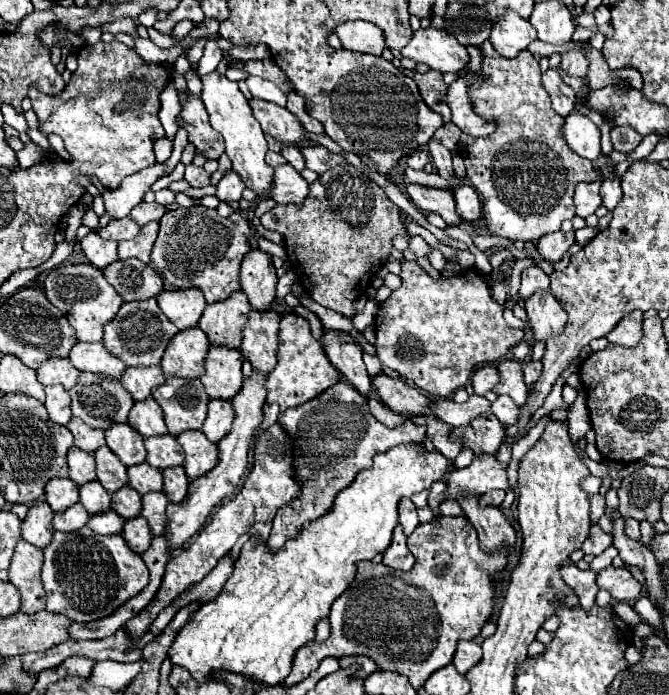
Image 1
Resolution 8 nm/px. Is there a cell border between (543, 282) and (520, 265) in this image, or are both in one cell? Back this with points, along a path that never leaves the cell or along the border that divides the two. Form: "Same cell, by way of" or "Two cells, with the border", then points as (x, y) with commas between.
Two cells, with the border (521, 300), (521, 274), (523, 273), (523, 270), (525, 270), (525, 268), (529, 268), (531, 266), (536, 265)

